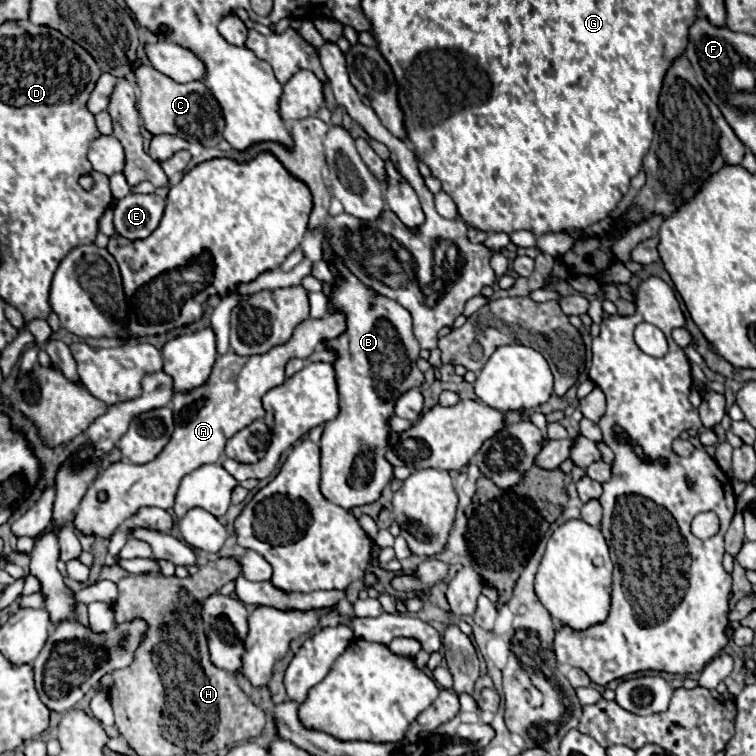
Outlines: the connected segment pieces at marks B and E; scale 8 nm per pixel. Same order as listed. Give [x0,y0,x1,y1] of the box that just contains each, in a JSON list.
[[320,237,424,509],[114,193,164,239]]

